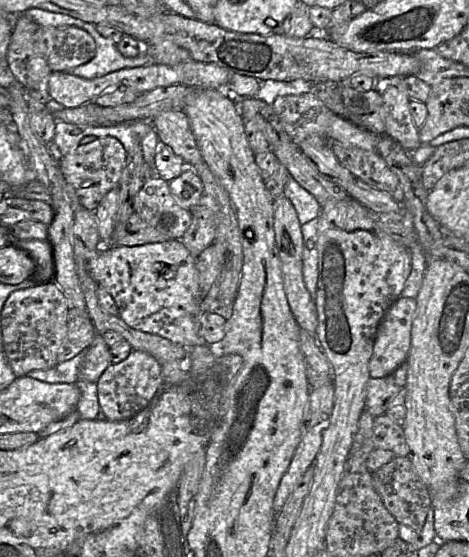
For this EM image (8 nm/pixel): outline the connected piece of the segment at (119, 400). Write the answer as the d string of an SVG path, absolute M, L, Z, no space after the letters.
M133 349L129 356L111 364L96 382L100 415L111 421L124 421L146 408L164 384L161 365L150 354Z

